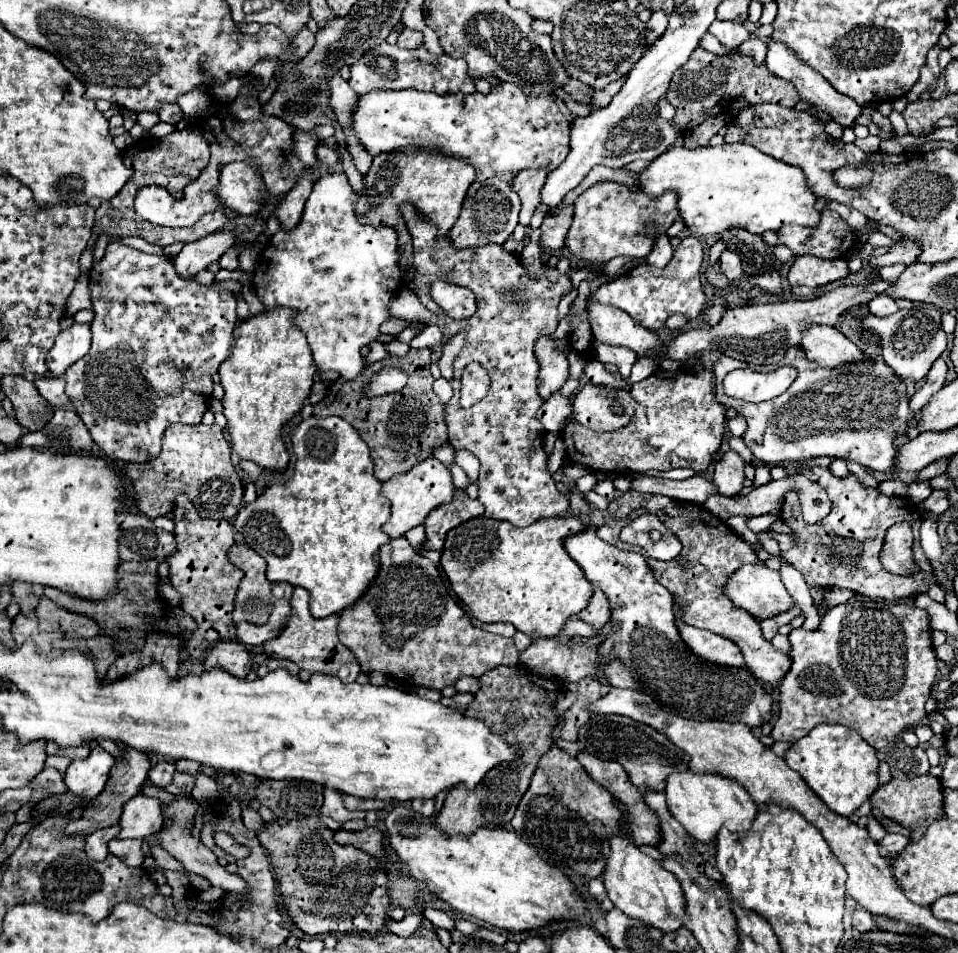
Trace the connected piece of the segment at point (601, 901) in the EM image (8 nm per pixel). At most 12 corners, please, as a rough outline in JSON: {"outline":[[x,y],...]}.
{"outline":[[600,877],[590,879],[588,893],[602,911],[614,907]]}

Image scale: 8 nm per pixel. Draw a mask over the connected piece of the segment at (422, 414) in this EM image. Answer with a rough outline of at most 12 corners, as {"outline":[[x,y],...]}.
{"outline":[[430,349],[378,365],[408,375],[404,401],[342,395],[336,379],[316,417],[338,415],[388,481],[446,443]]}

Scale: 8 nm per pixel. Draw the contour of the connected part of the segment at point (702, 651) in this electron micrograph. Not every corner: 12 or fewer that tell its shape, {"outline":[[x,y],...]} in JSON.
{"outline":[[676,621],[682,641],[700,659],[746,667],[732,641]]}

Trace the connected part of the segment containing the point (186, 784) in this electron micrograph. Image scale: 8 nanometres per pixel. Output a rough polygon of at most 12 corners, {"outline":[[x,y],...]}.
{"outline":[[176,773],[174,781],[163,787],[178,795],[192,793],[196,775]]}

